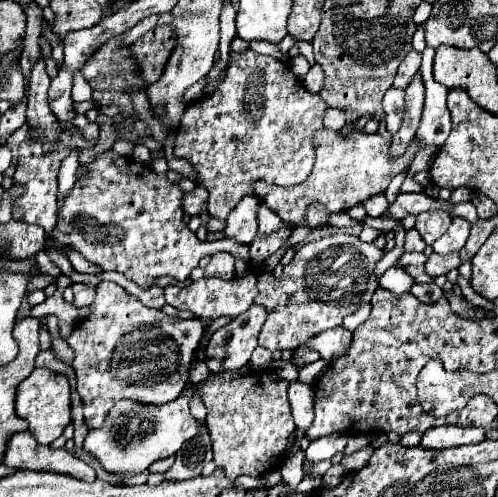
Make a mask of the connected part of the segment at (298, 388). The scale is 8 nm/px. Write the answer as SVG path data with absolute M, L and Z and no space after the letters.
M299 381L289 383L289 401L293 405L295 425L305 431L313 421L313 387Z

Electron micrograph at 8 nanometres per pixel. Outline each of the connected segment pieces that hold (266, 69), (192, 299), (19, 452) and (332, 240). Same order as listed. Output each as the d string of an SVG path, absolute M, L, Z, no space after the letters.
M251 49L243 53L233 53L229 59L229 67L225 71L225 79L209 97L201 97L185 107L181 117L181 125L177 129L175 139L175 157L185 157L191 161L197 171L197 179L209 191L209 215L217 219L225 219L233 203L237 203L243 195L253 193L251 183L255 179L263 179L275 185L297 185L305 181L313 167L313 133L323 127L321 117L327 109L321 95L313 95L299 85L299 79L293 75L287 63L257 55Z
M249 269L249 273L245 277L235 277L233 281L225 281L219 277L203 277L199 281L193 281L187 287L167 285L165 287L165 299L169 305L173 305L177 309L193 311L195 317L201 317L201 319L215 319L221 315L237 317L253 305L253 299L257 295L255 283L257 283L257 271L253 271L253 269Z
M29 431L13 433L7 441L3 465L13 469L45 469L55 473L67 473L83 481L95 481L95 471L77 459L71 451L51 449L39 445Z
M335 233L321 241L301 245L291 263L285 265L277 287L259 289L259 303L267 309L267 321L259 333L259 345L269 351L295 351L307 337L341 325L345 315L371 301L373 291L379 287L373 271L381 255L383 251L375 249L371 243L363 243L359 237L347 233Z

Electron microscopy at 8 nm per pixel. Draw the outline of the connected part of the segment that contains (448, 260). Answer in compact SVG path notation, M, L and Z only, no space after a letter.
M453 251L449 255L439 255L439 253L431 253L431 257L427 259L425 263L425 273L435 277L435 275L445 275L449 269L453 267L459 267L461 261L459 261L459 253Z

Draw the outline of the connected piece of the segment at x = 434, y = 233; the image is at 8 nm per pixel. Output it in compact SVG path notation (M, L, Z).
M425 211L417 215L417 231L427 245L433 245L451 225L451 215L445 211Z

